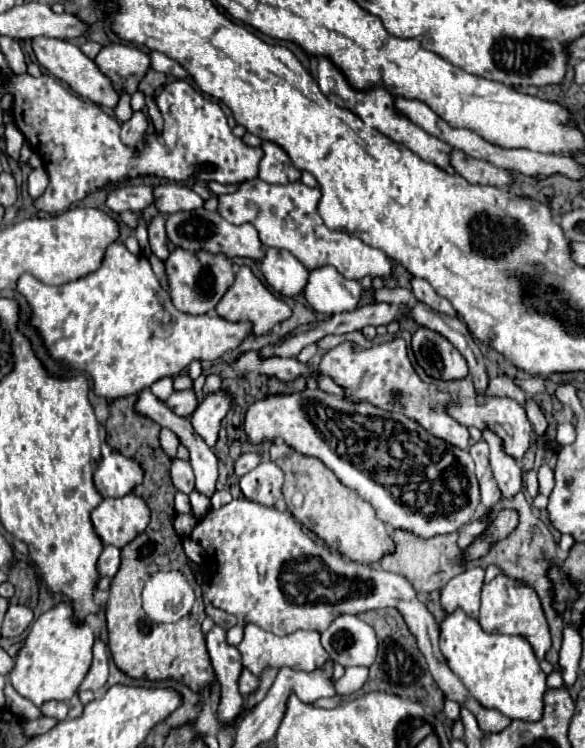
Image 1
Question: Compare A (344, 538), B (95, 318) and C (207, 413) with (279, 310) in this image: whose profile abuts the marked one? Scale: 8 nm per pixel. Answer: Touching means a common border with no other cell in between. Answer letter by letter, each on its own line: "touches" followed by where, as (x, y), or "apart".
A: apart
B: touches (236, 321)
C: apart

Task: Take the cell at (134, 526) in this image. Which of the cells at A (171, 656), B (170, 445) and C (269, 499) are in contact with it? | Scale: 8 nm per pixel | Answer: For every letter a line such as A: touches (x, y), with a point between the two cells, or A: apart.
A: touches (148, 521)
B: apart
C: apart

